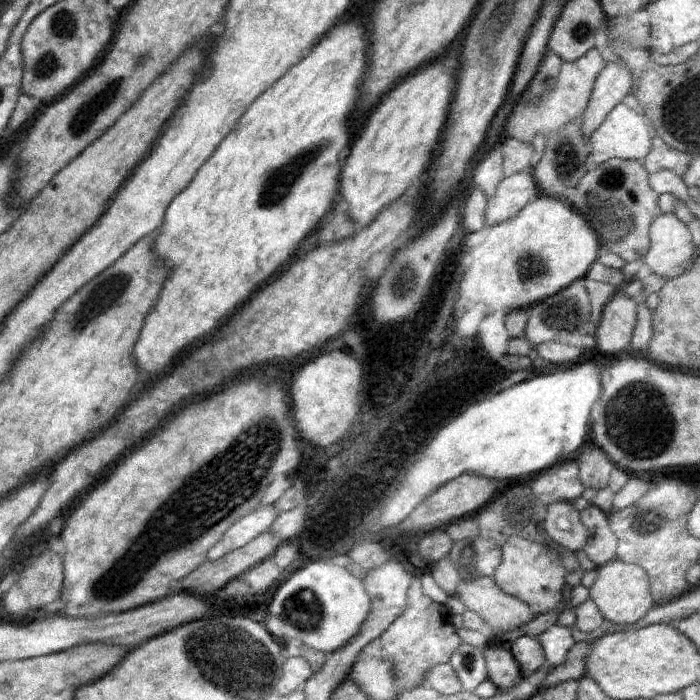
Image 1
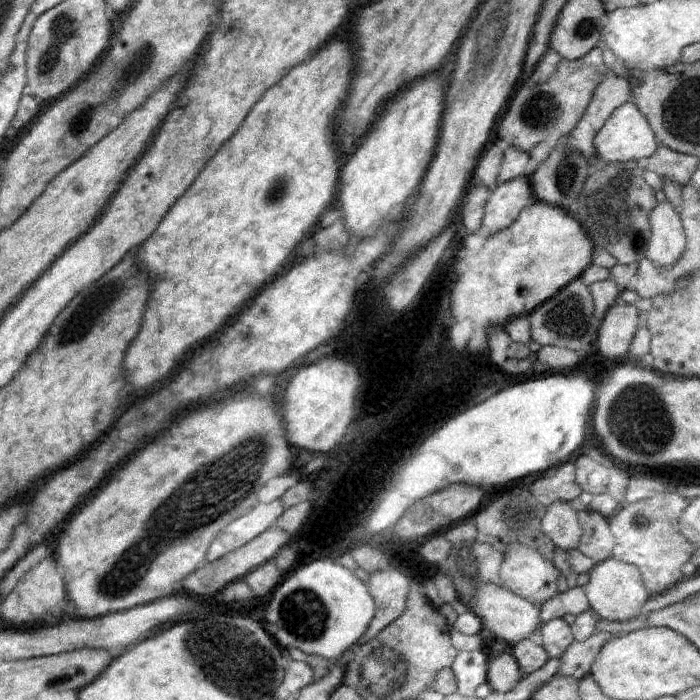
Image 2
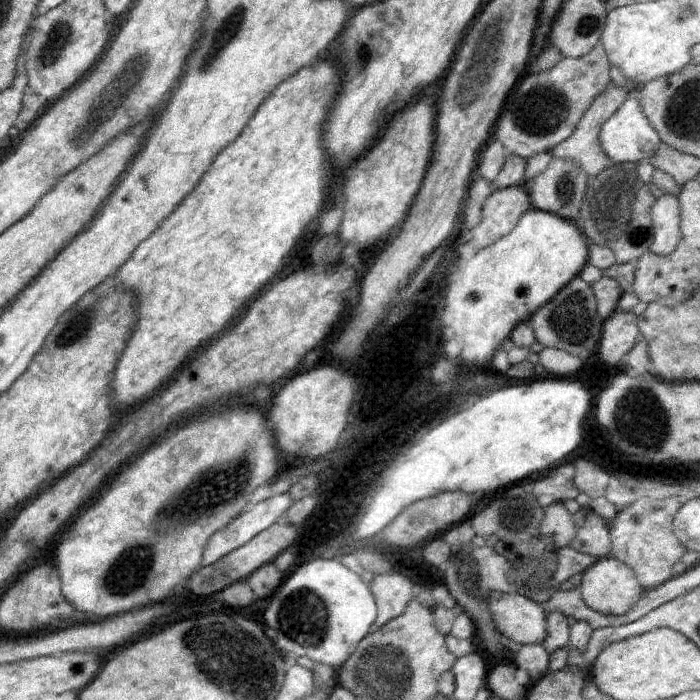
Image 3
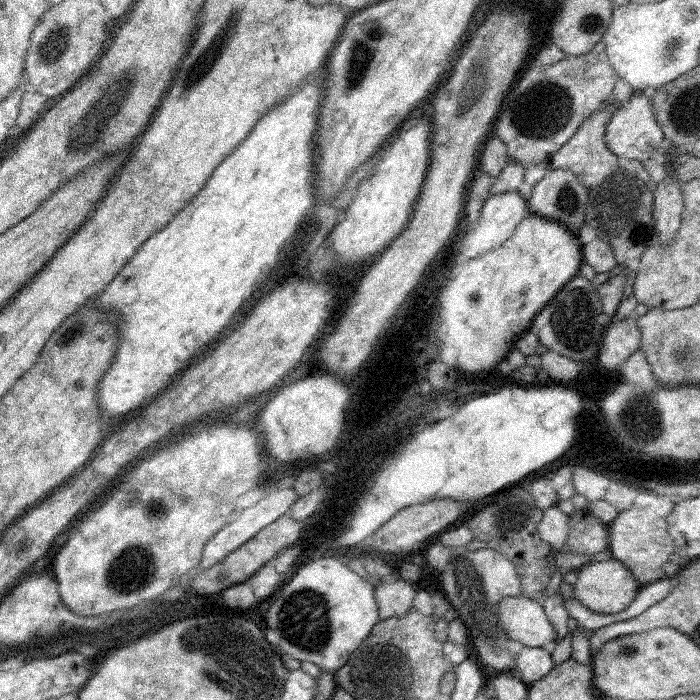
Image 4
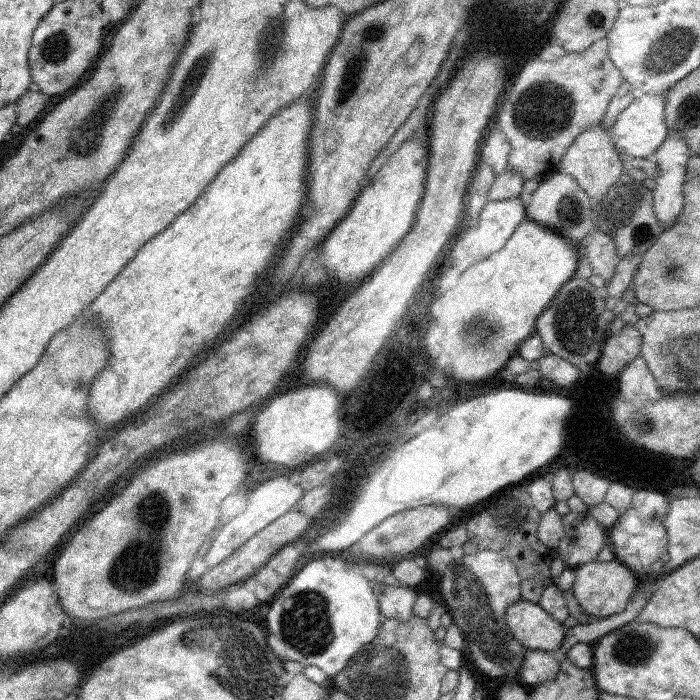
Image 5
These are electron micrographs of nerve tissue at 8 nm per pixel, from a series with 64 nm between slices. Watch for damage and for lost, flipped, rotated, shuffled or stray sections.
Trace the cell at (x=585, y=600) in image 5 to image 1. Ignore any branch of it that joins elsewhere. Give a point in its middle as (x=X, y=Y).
(x=623, y=593)

